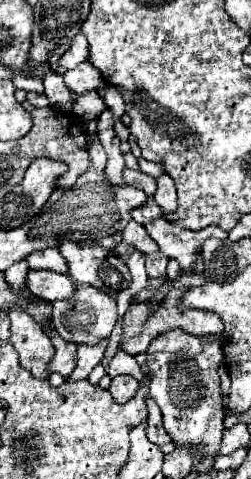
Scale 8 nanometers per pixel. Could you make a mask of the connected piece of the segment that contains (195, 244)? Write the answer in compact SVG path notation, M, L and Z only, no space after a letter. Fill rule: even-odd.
M165 218L151 220L149 224L143 224L147 234L157 242L159 250L167 254L169 258L175 258L185 272L191 274L193 262L195 262L195 250L211 236L225 240L227 232L217 226L207 226L201 230L185 230L179 228Z

